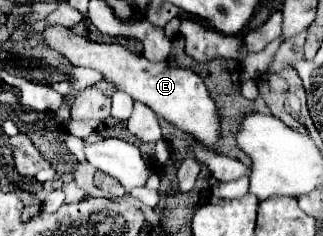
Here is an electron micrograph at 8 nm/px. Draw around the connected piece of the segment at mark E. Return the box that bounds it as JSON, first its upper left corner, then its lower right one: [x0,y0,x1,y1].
[42,26,220,144]

